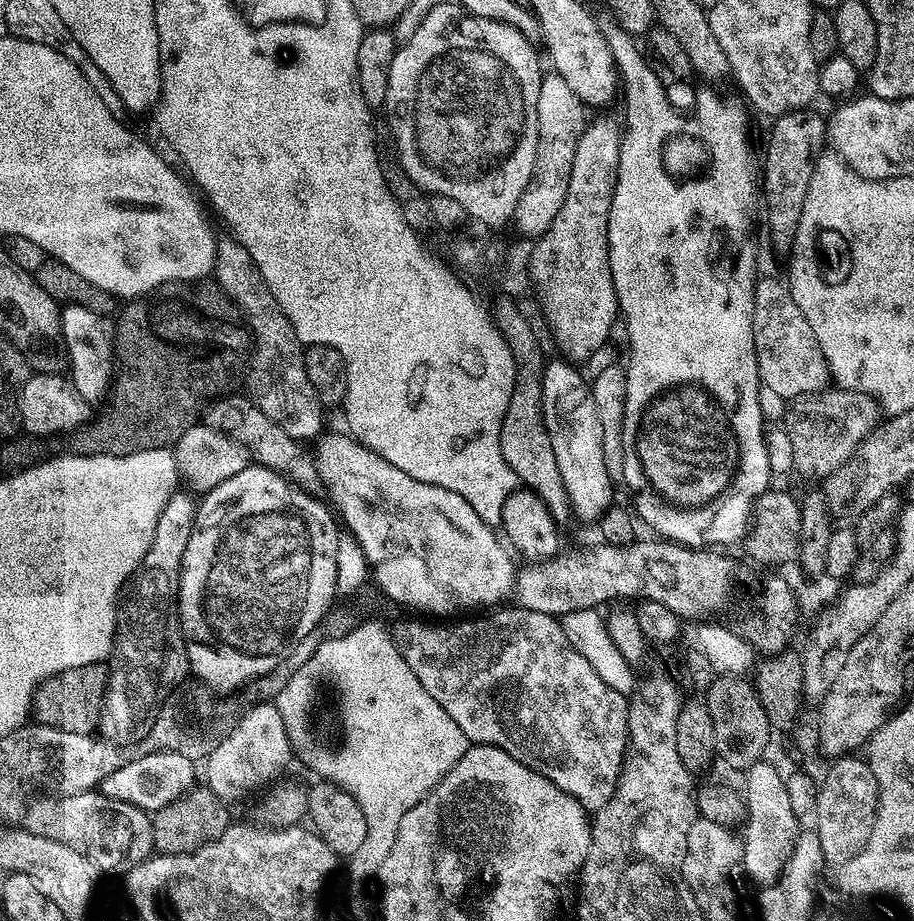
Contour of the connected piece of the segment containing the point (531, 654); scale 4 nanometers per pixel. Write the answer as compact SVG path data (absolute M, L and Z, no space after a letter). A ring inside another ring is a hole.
M519 606L511 607L501 607L496 610L501 610L501 612L493 611L491 614L480 614L484 616L478 617L477 620L468 620L472 618L460 618L455 622L425 622L420 618L400 620L397 622L396 628L391 629L391 634L402 658L406 658L406 666L410 666L410 670L414 670L414 678L418 678L418 682L422 682L426 694L430 694L430 698L434 698L434 702L438 702L438 706L442 706L442 710L446 710L446 714L450 714L450 718L454 718L454 722L458 722L458 727L462 730L462 734L466 734L469 742L489 744L506 750L506 754L510 754L510 758L522 762L522 766L542 774L547 780L554 782L554 786L575 798L585 810L595 814L600 811L600 808L611 802L612 796L616 793L616 785L620 782L620 773L624 770L624 763L628 755L629 697L618 694L618 690L610 690L610 686L606 686L606 682L602 682L602 678L598 678L598 674L594 674L594 666L590 666L590 662L586 662L584 653L579 647L575 648L568 641L568 636L564 633L563 626L560 625L563 623L557 617L550 614L538 614L538 610L526 610Z

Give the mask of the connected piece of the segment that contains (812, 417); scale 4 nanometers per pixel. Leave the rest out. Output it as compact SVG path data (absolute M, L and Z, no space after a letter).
M825 386L818 392L796 396L787 401L786 408L784 428L792 443L792 460L798 471L819 478L826 478L845 464L882 420L881 405L872 396L839 386Z

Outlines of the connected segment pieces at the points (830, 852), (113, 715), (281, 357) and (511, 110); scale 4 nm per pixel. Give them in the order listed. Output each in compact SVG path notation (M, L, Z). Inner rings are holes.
M849 754L833 759L832 769L825 774L824 780L819 781L820 793L816 799L816 810L814 813L814 830L818 834L818 842L822 846L825 865L839 866L850 862L859 852L864 851L866 842L870 842L870 834L874 834L874 822L880 809L880 787L876 777L876 769L869 766L867 759L859 755Z
M183 490L172 493L164 507L152 551L123 599L112 687L108 692L107 708L104 708L104 728L107 730L144 729L164 690L175 684L184 673L184 658L188 651L184 638L178 638L178 634L184 634L184 631L180 624L174 624L180 622L174 614L180 614L180 571L188 539L178 535L178 526L191 528L196 524L197 506L195 498L187 496ZM168 648L174 650L174 666L170 668L164 662Z
M235 238L221 239L218 244L218 263L214 269L217 284L226 295L250 317L256 335L256 353L248 366L246 392L253 403L299 442L312 440L324 428L326 406L318 398L304 365L305 345L301 344L290 318L282 314L266 278L258 270L254 258Z
M441 2L438 6L434 6L430 10L430 14L426 14L426 18L422 18L422 26L418 26L418 30L414 30L414 34L410 34L410 38L403 41L397 47L394 54L394 62L390 62L390 78L386 86L386 98L382 105L383 111L388 111L388 124L392 127L392 136L396 139L396 148L400 151L400 164L404 167L404 172L417 184L420 188L425 188L425 193L431 194L437 192L438 194L446 194L446 198L454 198L454 202L458 202L458 206L462 206L465 213L470 213L475 208L486 208L495 210L498 208L505 208L508 204L515 204L518 206L518 198L522 198L522 190L526 190L526 182L530 182L530 174L534 174L534 154L538 154L538 86L540 85L540 77L542 75L542 67L540 68L540 56L536 53L536 48L532 45L533 41L524 33L519 32L514 26L503 24L497 20L490 18L478 18L471 16L464 8L461 8L459 3Z

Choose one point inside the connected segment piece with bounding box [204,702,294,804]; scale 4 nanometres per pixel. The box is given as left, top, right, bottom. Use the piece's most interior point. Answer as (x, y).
(264, 750)

